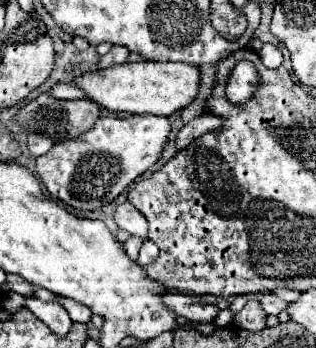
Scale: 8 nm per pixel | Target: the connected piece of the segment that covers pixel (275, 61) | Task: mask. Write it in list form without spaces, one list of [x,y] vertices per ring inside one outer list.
[[[264,43],[258,55],[263,64],[269,69],[276,69],[283,62],[281,51],[270,43]]]

